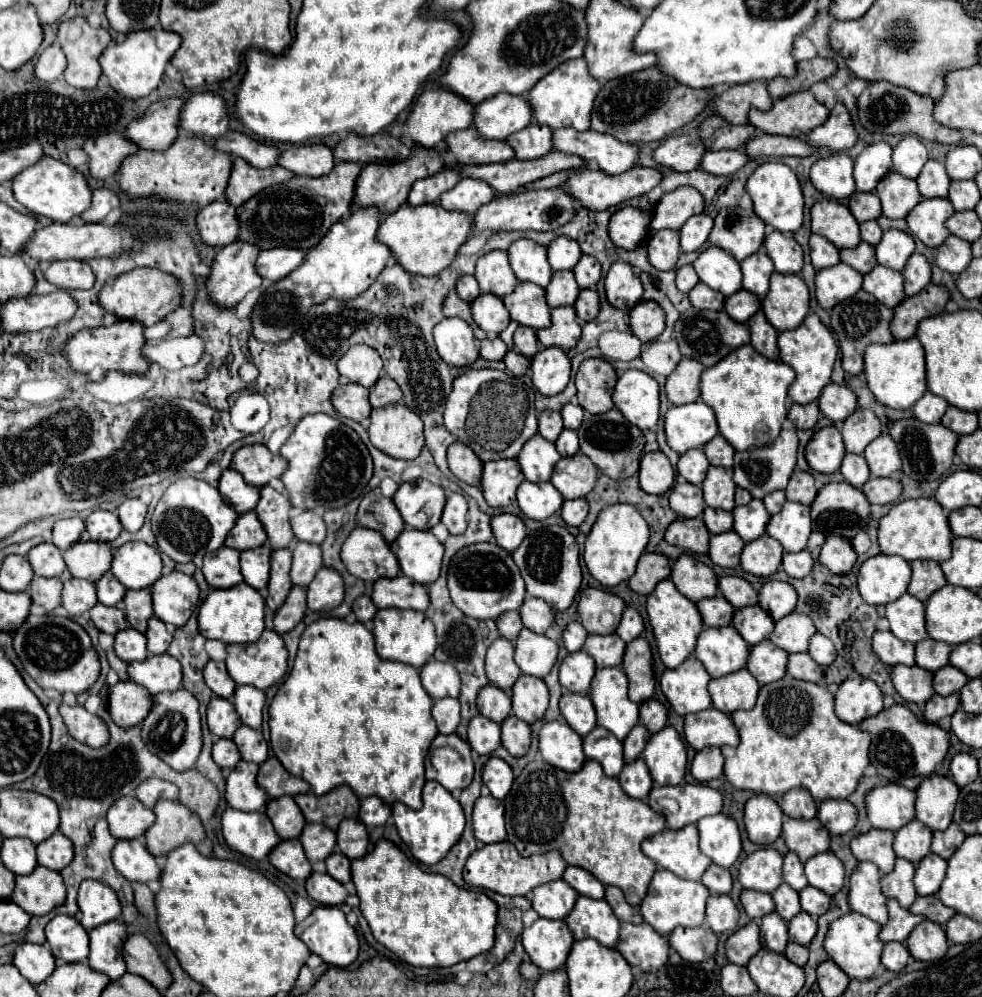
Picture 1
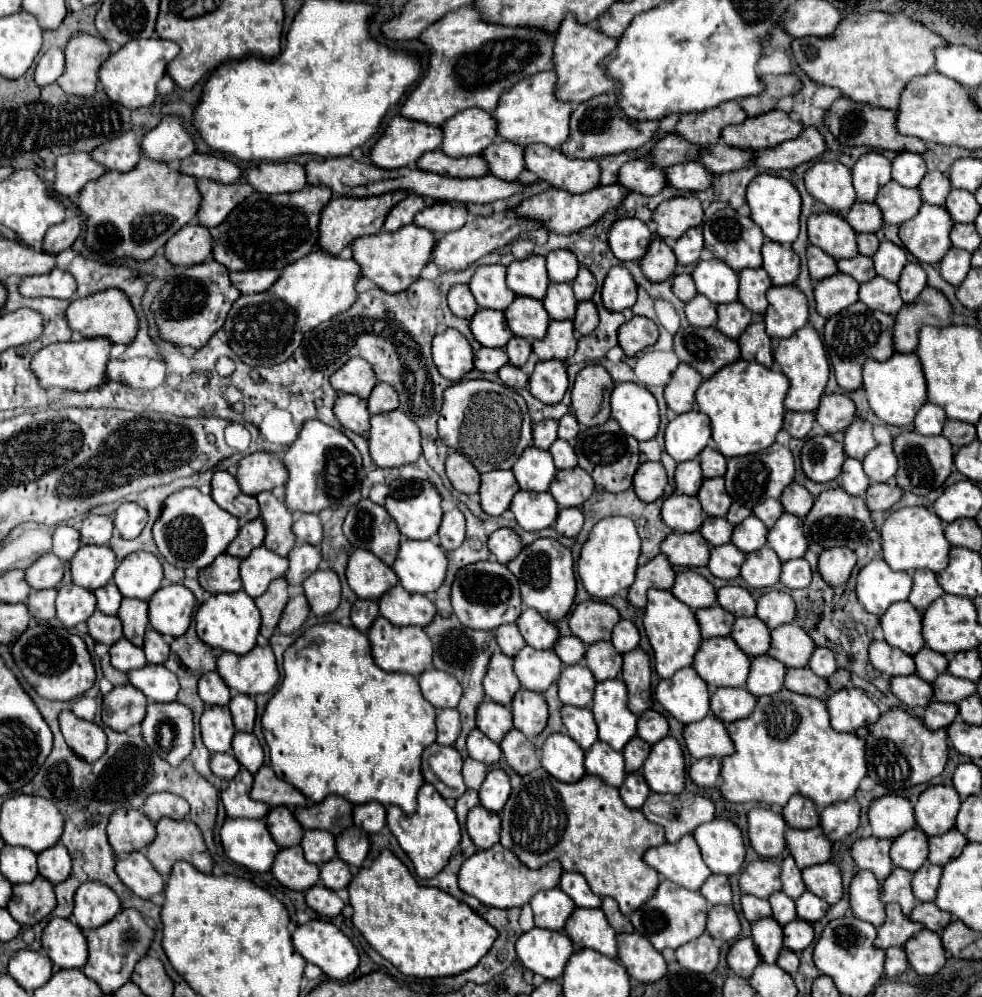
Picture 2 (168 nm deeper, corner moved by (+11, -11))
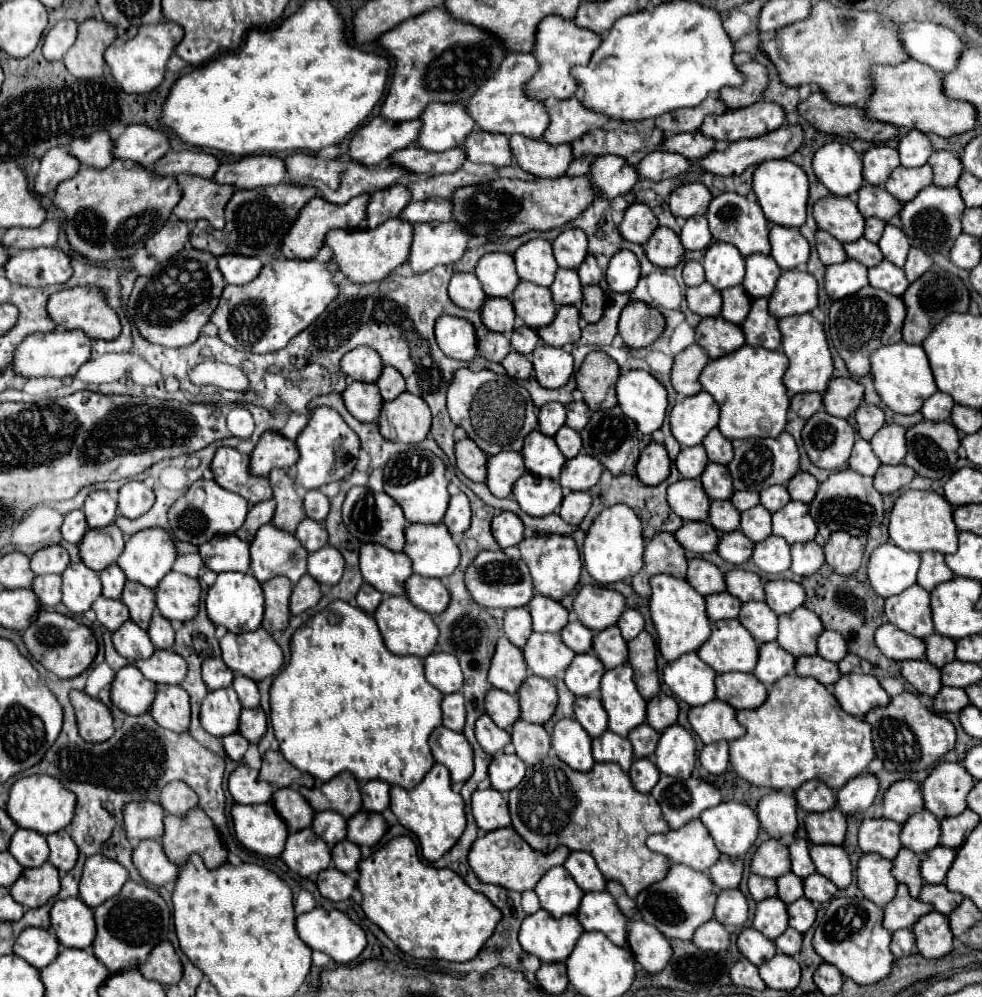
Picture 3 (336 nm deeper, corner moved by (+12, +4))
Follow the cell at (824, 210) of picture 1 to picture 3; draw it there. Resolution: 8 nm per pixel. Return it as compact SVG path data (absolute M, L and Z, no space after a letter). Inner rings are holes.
M823 197L813 205L813 215L819 229L831 233L841 243L863 237L865 219L851 197Z

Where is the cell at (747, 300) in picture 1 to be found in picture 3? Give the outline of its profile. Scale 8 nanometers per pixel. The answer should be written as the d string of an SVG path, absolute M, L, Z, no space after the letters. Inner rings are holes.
M743 285L739 287L731 287L731 289L723 289L721 291L723 295L723 309L721 309L721 315L731 321L731 323L737 323L741 325L751 309L751 297L747 297Z

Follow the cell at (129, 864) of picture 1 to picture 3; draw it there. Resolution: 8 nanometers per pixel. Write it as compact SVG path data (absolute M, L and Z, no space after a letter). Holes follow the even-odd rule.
M155 839L141 841L135 847L133 861L135 861L141 877L155 887L171 883L179 875L179 867L167 859L161 841L155 841Z

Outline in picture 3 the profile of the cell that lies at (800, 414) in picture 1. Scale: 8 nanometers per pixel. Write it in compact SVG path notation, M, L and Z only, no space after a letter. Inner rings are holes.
M799 393L791 397L791 409L803 419L809 419L821 407L823 407L823 395L819 393Z

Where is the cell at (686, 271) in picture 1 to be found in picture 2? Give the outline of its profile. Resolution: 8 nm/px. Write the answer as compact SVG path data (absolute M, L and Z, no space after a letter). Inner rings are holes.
M678 274L672 278L672 292L682 300L682 302L688 302L692 300L698 292L696 292L696 286L694 286L694 280L690 274Z

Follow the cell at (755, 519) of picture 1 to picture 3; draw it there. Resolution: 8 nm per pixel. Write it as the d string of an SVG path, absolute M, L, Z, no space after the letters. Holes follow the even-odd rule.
M763 505L743 511L741 513L741 531L753 543L765 541L771 535L771 513Z

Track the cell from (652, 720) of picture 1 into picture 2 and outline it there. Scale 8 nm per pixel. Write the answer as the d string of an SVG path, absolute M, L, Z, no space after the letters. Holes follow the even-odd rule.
M646 710L638 718L638 736L648 744L656 744L668 734L668 722L656 710Z

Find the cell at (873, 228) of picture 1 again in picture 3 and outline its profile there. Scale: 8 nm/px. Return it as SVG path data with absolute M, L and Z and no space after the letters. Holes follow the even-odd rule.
M869 217L867 221L865 221L865 237L869 239L869 241L873 241L873 243L877 243L879 239L881 239L881 235L883 235L883 229L885 229L885 221L883 219L877 219L877 217Z

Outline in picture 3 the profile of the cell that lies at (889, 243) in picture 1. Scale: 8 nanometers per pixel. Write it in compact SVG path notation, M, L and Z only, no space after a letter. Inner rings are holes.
M889 225L885 227L885 233L879 241L879 247L885 255L887 261L895 263L897 267L903 267L905 265L905 259L907 259L907 253L909 253L909 241L907 241L907 235L903 229L895 227L895 225ZM897 259L903 259L903 261L897 261Z

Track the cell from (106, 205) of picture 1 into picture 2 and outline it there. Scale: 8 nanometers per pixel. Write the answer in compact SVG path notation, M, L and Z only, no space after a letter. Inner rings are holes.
M72 216L56 226L52 226L44 238L42 248L46 252L62 252L74 244L74 240L82 234L84 220L80 216Z

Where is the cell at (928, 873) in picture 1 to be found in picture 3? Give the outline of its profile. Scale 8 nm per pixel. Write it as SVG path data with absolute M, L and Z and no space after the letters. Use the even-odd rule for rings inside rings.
M937 845L921 857L921 875L925 883L943 883L949 867L953 865L955 851L943 845Z

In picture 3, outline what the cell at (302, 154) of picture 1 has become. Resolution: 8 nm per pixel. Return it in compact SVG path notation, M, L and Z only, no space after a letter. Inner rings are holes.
M271 155L243 157L241 161L219 165L213 181L219 185L233 185L237 191L279 185L283 181L283 161Z

